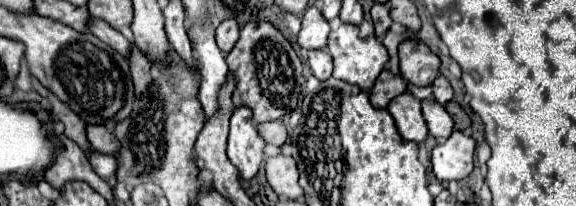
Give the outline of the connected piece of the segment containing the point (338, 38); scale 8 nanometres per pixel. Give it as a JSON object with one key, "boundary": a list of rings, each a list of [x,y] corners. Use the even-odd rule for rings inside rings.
{"boundary":[[[340,24],[340,28],[332,30],[328,36],[328,52],[334,58],[334,78],[340,78],[344,82],[356,84],[364,90],[370,90],[374,80],[378,78],[378,74],[382,72],[384,64],[388,62],[388,52],[384,48],[384,44],[380,44],[376,40],[376,36],[366,36],[360,38],[358,36],[358,26],[354,24]]]}

